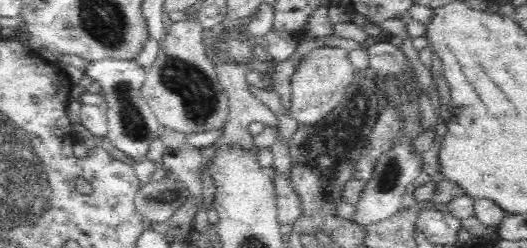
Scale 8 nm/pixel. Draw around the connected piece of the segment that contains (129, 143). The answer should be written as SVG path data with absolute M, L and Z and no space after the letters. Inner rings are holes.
M153 37L149 43L145 43L143 51L137 55L135 60L104 59L96 62L89 62L81 74L87 75L89 79L97 81L102 87L105 101L108 104L106 118L108 121L108 139L113 146L123 151L123 153L133 159L133 169L139 181L147 183L156 168L155 163L149 158L149 147L159 136L161 125L153 108L145 101L141 93L141 83L145 77L145 70L158 56L159 45Z

